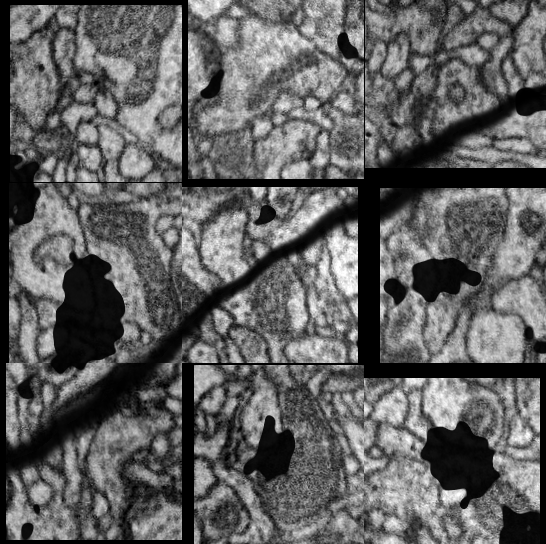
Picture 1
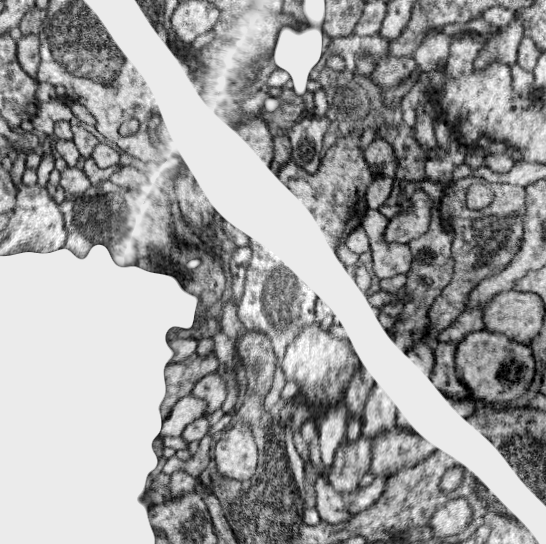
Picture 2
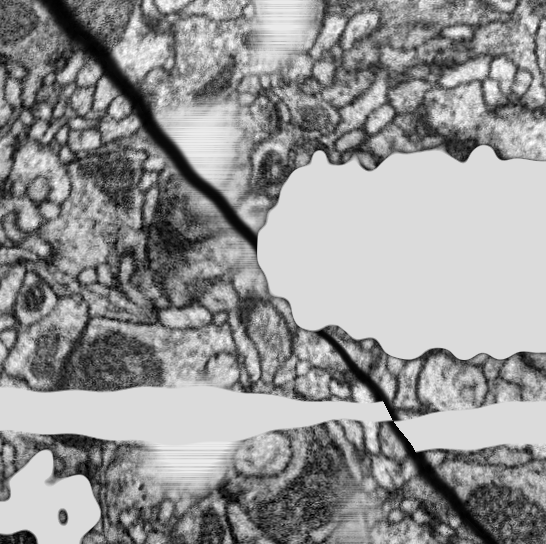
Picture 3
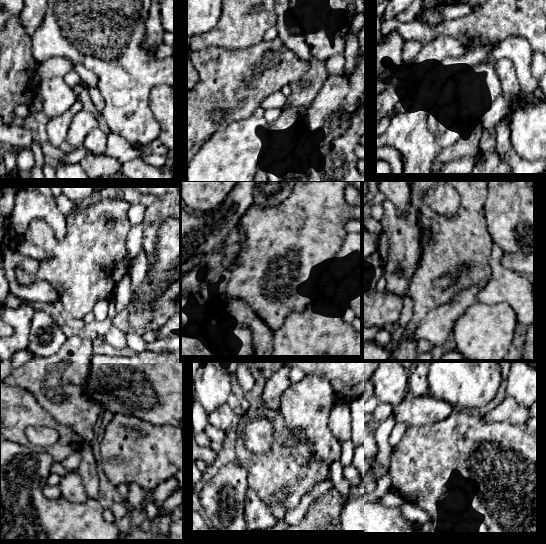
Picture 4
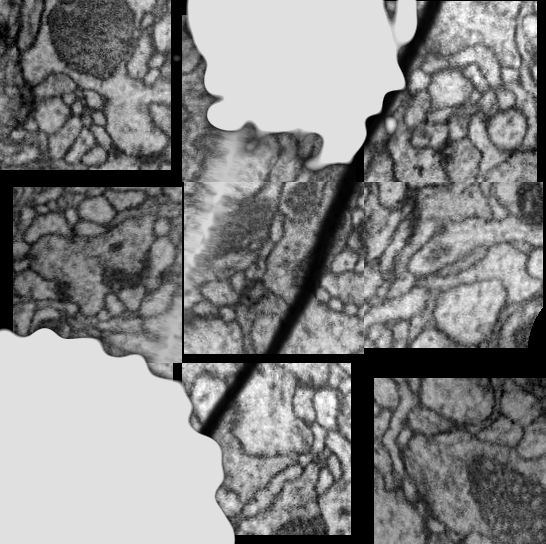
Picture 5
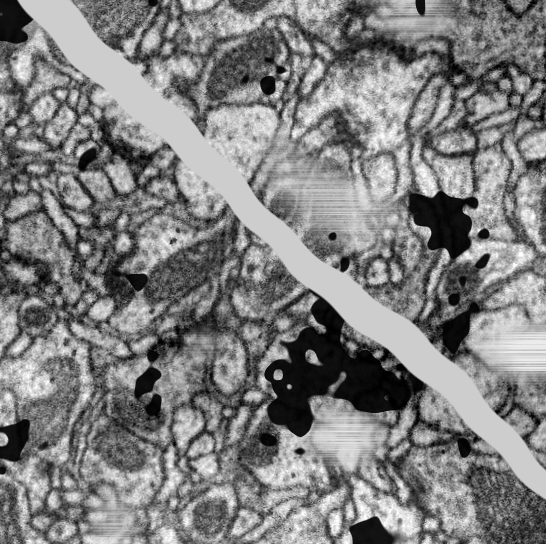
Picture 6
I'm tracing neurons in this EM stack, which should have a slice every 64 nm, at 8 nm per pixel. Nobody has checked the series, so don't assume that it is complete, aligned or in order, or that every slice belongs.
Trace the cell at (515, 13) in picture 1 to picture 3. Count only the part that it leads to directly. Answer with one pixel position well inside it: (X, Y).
(504, 0)

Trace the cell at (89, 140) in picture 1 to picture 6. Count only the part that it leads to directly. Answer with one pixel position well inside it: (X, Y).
(45, 108)

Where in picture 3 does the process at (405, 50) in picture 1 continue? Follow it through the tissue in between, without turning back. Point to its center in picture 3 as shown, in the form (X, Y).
(362, 26)

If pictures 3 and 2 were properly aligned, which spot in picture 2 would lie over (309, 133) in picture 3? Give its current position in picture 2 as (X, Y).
(342, 119)

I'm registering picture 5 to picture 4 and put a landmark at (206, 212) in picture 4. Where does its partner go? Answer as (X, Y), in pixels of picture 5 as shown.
(240, 204)

